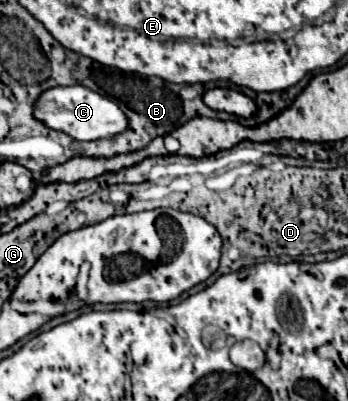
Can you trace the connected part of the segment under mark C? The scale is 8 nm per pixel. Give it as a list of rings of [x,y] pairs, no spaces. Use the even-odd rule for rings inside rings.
[[[56,86],[52,90],[46,90],[40,98],[40,104],[36,106],[36,118],[40,118],[48,128],[66,132],[74,140],[88,142],[88,140],[100,140],[100,138],[112,138],[116,134],[122,134],[128,130],[128,118],[120,110],[116,102],[110,98],[86,88],[86,86]]]

